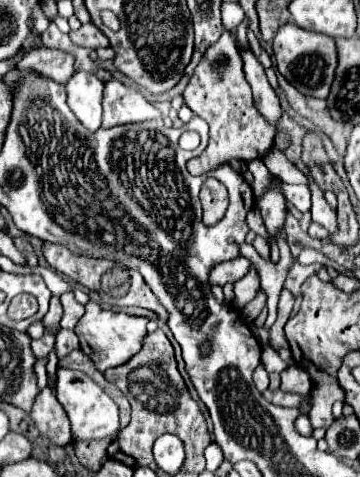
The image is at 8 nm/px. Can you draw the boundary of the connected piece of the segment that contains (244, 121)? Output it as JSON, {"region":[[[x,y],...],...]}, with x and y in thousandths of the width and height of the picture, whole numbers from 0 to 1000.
{"region":[[[622,65],[617,78],[567,111],[511,191],[511,212],[550,245],[561,245],[583,262],[583,300],[572,317],[531,331],[517,344],[533,367],[561,367],[594,354],[600,346],[628,342],[633,333],[722,333],[761,304],[767,270],[756,270],[756,262],[744,262],[706,224],[700,191],[672,149],[672,115],[639,65]]]}

